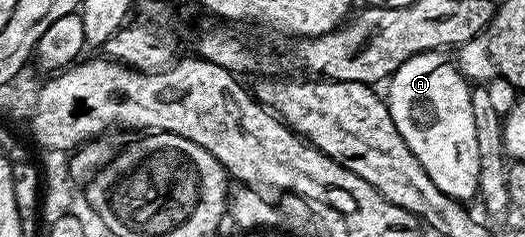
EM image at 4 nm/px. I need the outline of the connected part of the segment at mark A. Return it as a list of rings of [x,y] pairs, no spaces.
[[[446,50],[426,51],[409,57],[391,74],[385,102],[397,125],[397,133],[421,161],[434,185],[449,197],[468,201],[479,195],[481,154],[477,151],[473,119],[472,84],[459,71],[459,64]]]

